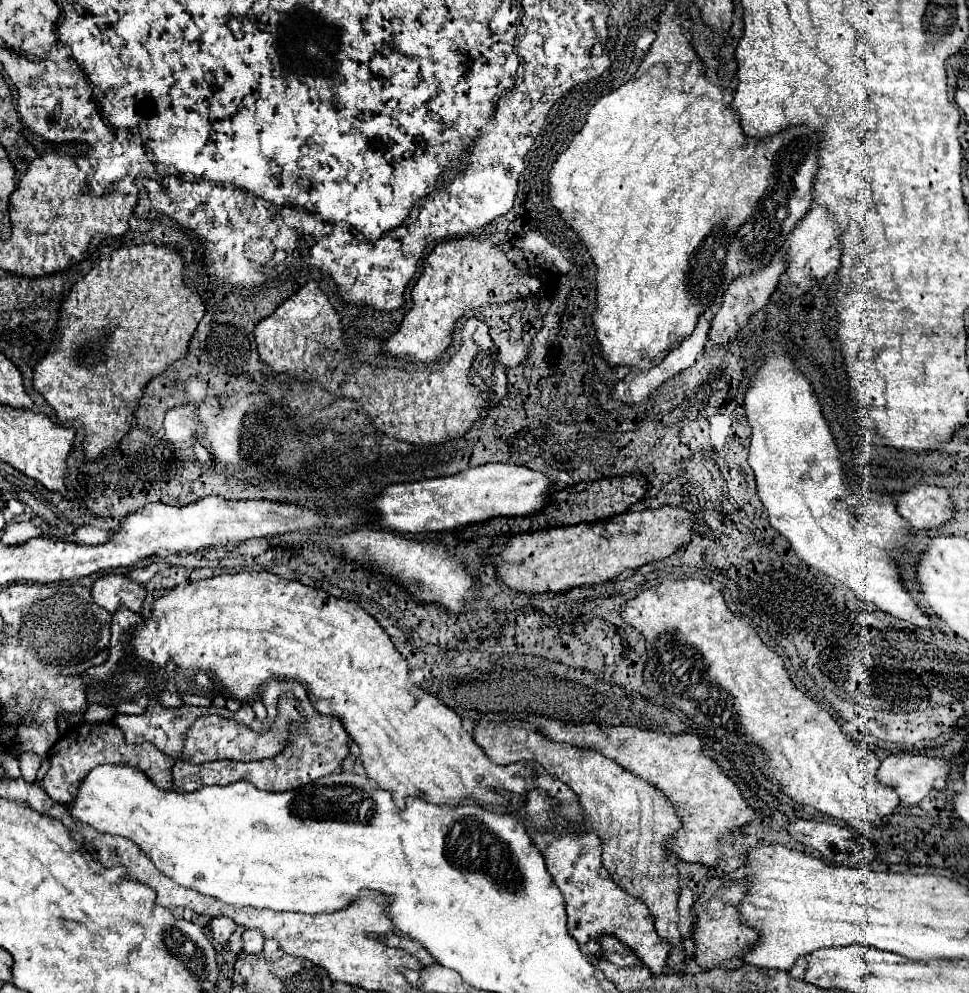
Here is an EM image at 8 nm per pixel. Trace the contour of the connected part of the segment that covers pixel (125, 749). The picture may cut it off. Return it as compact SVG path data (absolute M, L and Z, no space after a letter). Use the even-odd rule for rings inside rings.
M81 722L73 726L69 734L57 740L57 744L51 748L49 762L51 762L51 768L43 778L43 788L59 804L71 804L83 776L99 764L129 764L133 768L139 768L141 772L145 770L145 774L151 778L155 786L163 790L173 788L171 768L175 760L163 754L161 750L157 750L153 744L127 744L123 730L117 728L113 722L99 722L99 724Z

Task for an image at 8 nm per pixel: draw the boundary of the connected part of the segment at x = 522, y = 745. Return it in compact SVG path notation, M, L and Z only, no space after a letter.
M477 722L475 724L475 728L473 728L473 738L475 738L475 742L485 750L485 754L493 760L493 762L497 762L497 764L513 764L513 762L521 762L521 760L533 760L533 762L539 762L549 774L553 774L553 776L557 776L561 782L565 782L575 794L577 794L577 798L579 798L579 802L581 802L581 806L583 806L583 810L585 810L585 822L587 822L587 826L589 826L589 830L595 830L599 836L601 836L601 840L603 840L603 866L609 870L609 874L613 876L613 880L619 884L619 886L623 886L623 890L627 890L629 894L633 894L633 896L639 896L639 898L643 898L643 902L647 904L647 908L649 908L649 912L653 914L653 918L655 918L655 930L657 930L657 934L661 936L661 938L667 938L671 944L673 944L673 952L669 954L669 968L671 970L675 970L675 972L681 972L683 968L685 968L685 952L683 952L683 944L681 944L681 934L679 934L679 912L677 912L677 900L679 900L679 872L677 872L677 868L675 868L675 864L673 864L673 860L677 858L677 856L673 856L667 848L665 848L665 842L669 840L669 838L673 838L677 832L679 832L679 828L681 828L681 818L679 818L679 814L677 814L677 806L673 806L669 800L667 800L667 796L665 794L661 794L651 782L645 782L643 778L637 778L635 774L631 774L631 772L625 772L617 762L613 762L613 760L609 760L609 758L605 758L605 756L601 756L601 754L597 754L597 752L593 752L593 750L585 750L585 748L577 748L577 746L571 746L571 744L557 744L557 742L553 742L553 740L549 740L545 734L541 734L537 728L513 728L513 726L507 726L507 724L499 724L499 726L495 726L495 724L491 724L491 722Z

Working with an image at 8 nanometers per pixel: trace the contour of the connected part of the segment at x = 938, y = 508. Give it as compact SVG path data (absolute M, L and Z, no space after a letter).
M915 484L903 492L893 494L897 512L905 516L915 530L931 530L947 522L953 504L945 488L933 484Z

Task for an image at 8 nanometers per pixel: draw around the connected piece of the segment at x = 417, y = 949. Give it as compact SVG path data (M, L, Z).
M391 934L391 936L385 936L383 938L385 942L389 942L389 946L399 946L399 948L403 948L403 950L407 950L407 952L411 952L413 956L419 956L419 958L423 958L423 962L429 966L429 964L433 964L435 960L433 958L429 958L429 954L415 942L415 940L411 940L411 938L405 938L405 936L395 936L395 934Z

